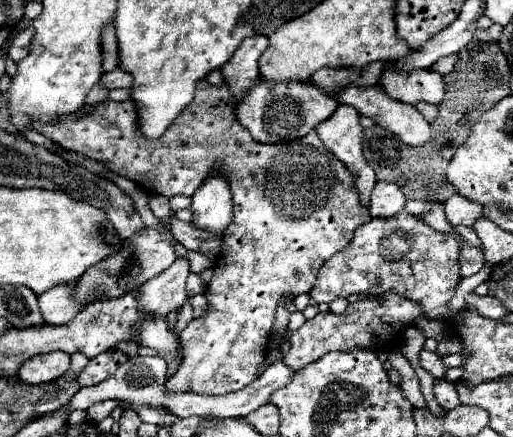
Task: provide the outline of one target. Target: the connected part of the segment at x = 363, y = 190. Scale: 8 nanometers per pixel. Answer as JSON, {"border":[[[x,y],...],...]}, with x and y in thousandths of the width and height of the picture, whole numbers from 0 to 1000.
{"border":[[[659,240],[659,249],[647,259],[643,272],[628,277],[616,300],[624,309],[624,318],[632,323],[632,332],[694,400],[694,428],[702,437],[702,460],[706,469],[717,469],[721,460],[721,442],[729,432],[729,391],[725,382],[717,378],[713,359],[710,359],[710,346],[706,346],[706,286],[698,281],[698,254],[682,240]]]}

